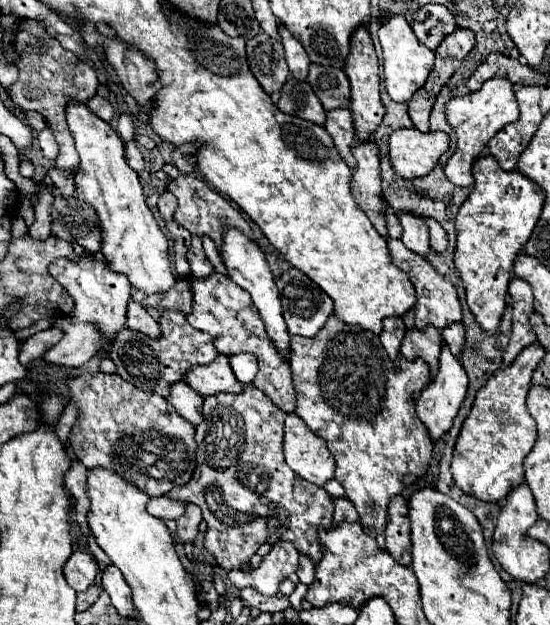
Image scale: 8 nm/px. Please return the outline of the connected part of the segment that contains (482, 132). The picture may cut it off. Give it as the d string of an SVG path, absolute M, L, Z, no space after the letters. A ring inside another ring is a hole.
M493 77L493 79L485 81L483 87L475 93L453 97L445 105L445 117L447 117L447 123L451 125L451 129L457 133L457 149L445 165L445 177L457 187L471 187L473 185L473 175L471 175L473 161L483 153L487 141L497 131L501 131L505 125L513 123L519 117L519 107L515 101L511 81L503 79L503 77Z

